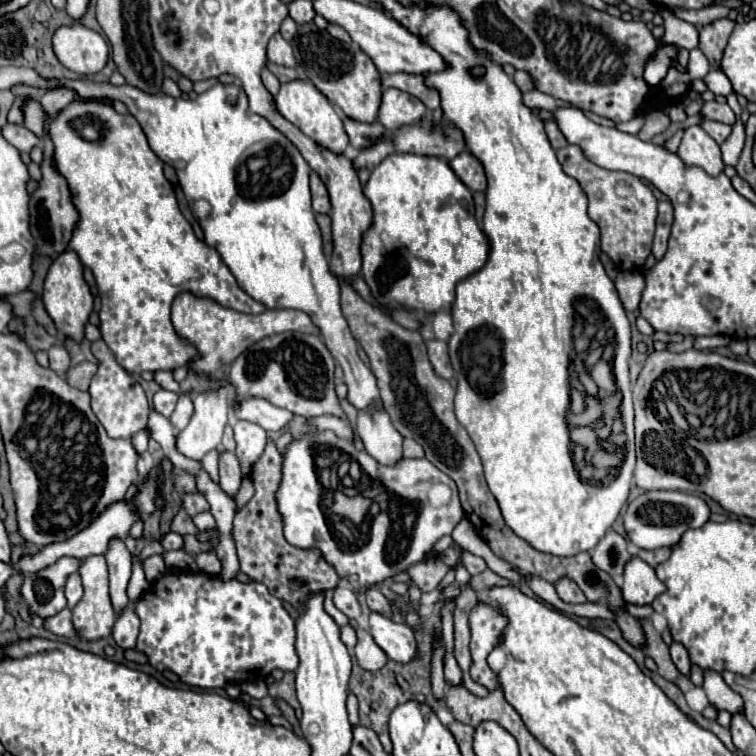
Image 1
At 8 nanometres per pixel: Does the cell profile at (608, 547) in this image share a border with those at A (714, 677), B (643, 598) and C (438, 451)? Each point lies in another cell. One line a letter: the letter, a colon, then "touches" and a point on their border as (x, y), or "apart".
A: apart
B: touches (627, 563)
C: touches (599, 567)

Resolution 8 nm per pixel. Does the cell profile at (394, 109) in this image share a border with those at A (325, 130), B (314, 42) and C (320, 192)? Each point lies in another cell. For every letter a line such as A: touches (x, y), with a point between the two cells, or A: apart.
A: apart
B: touches (379, 105)
C: apart

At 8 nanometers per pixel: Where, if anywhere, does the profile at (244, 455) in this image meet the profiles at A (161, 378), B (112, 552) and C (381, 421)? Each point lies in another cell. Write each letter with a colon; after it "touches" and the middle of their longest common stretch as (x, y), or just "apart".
A: apart
B: apart
C: apart

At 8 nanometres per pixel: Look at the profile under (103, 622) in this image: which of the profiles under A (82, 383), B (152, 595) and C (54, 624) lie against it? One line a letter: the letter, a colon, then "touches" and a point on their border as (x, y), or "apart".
A: apart
B: apart
C: touches (72, 623)

